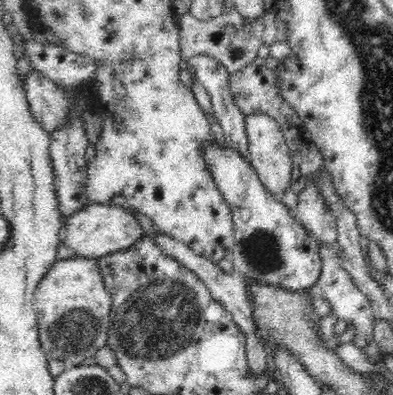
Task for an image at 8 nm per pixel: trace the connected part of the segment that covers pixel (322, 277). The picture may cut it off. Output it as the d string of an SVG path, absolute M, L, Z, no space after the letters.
M320 244L319 255L322 258L322 269L315 285L321 289L321 297L331 305L331 314L337 317L337 321L344 320L347 323L346 328L354 330L353 344L361 349L365 348L373 338L373 326L375 326L369 299L355 286L351 275L342 267L340 256L331 246Z

